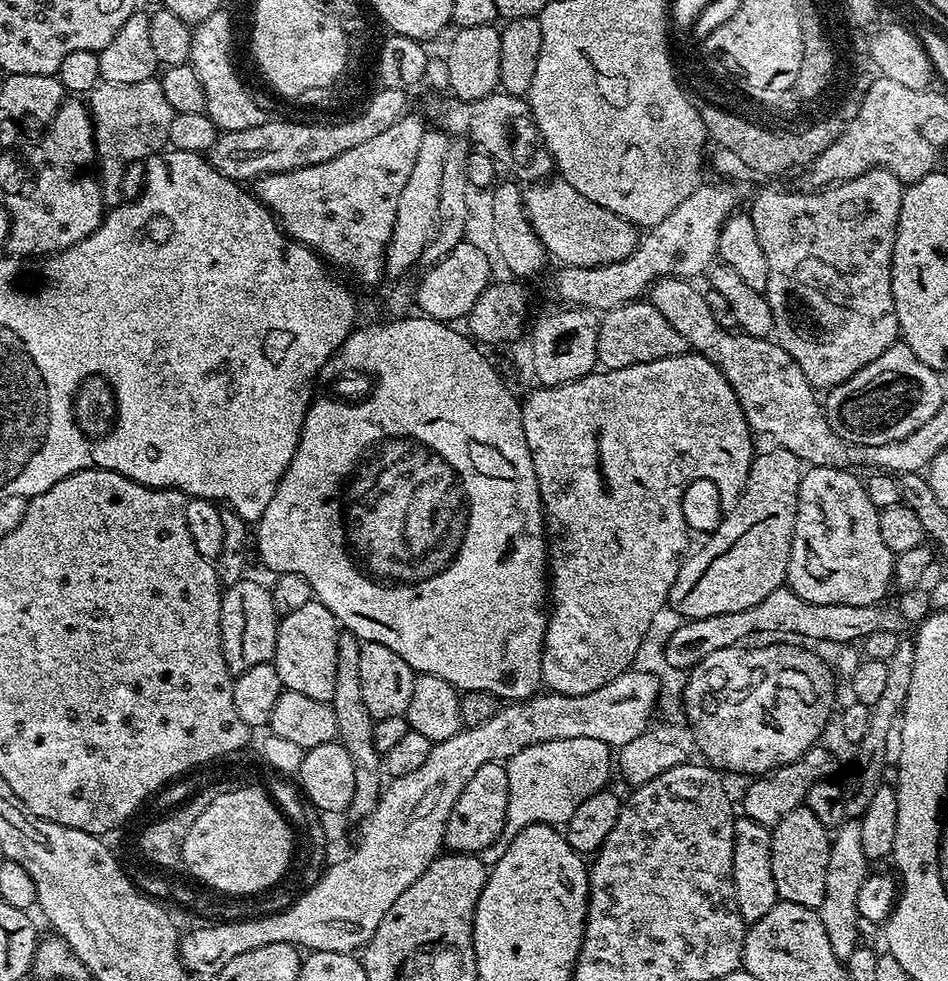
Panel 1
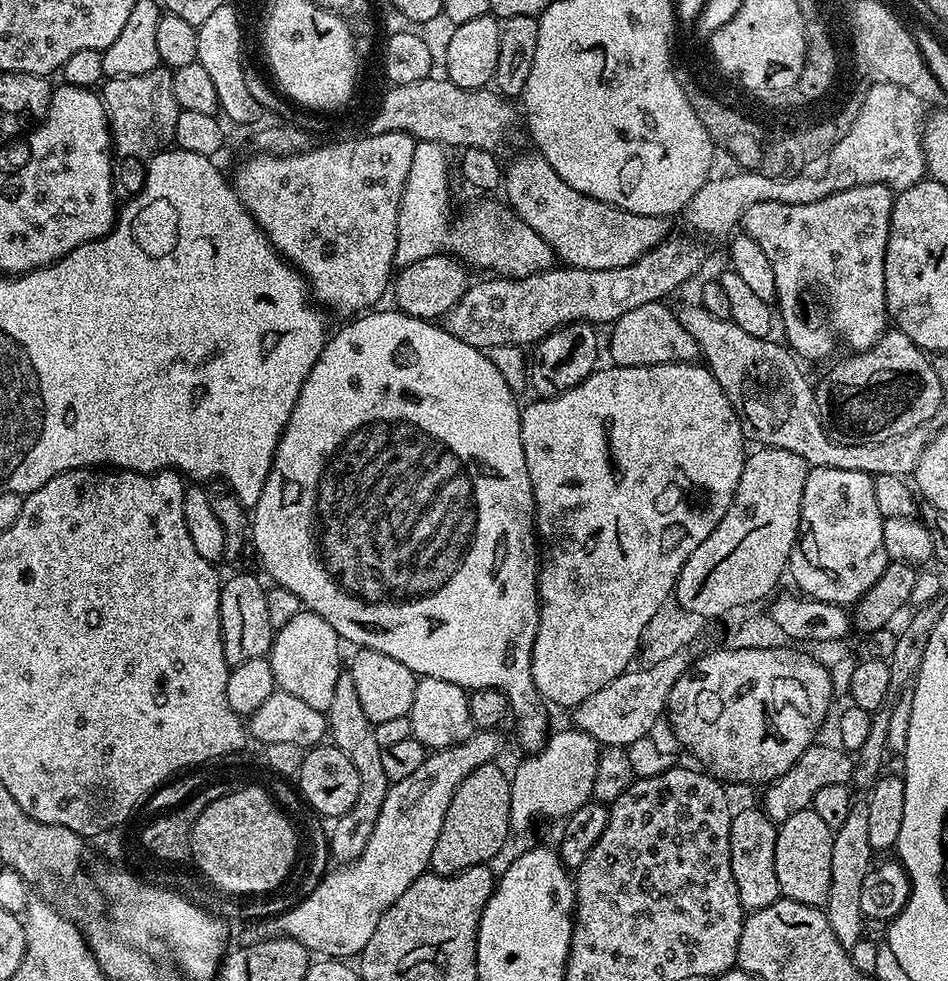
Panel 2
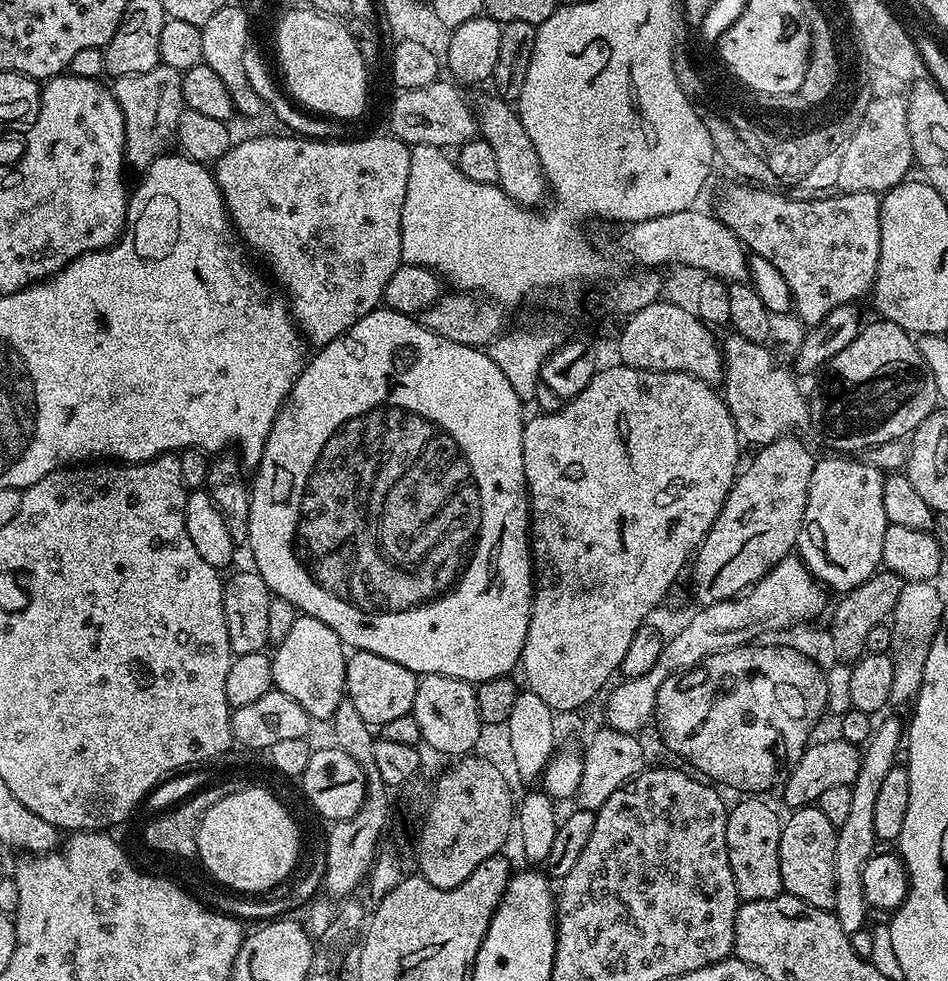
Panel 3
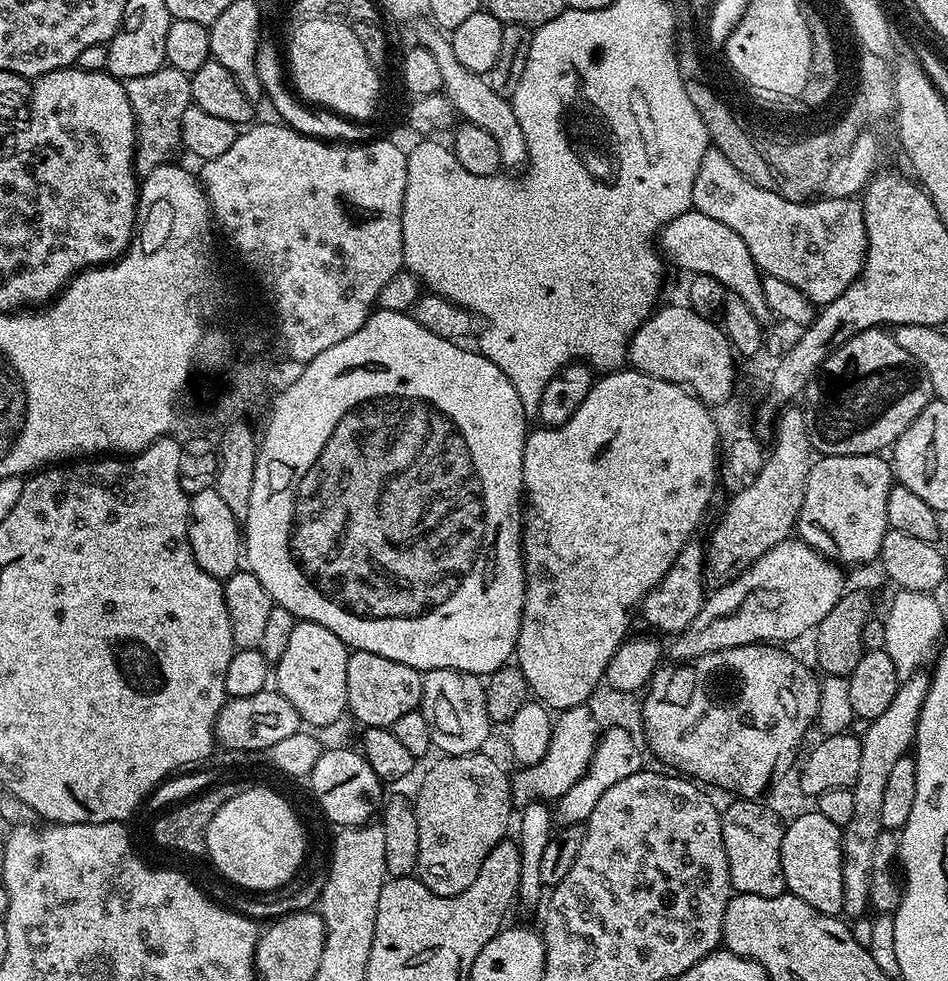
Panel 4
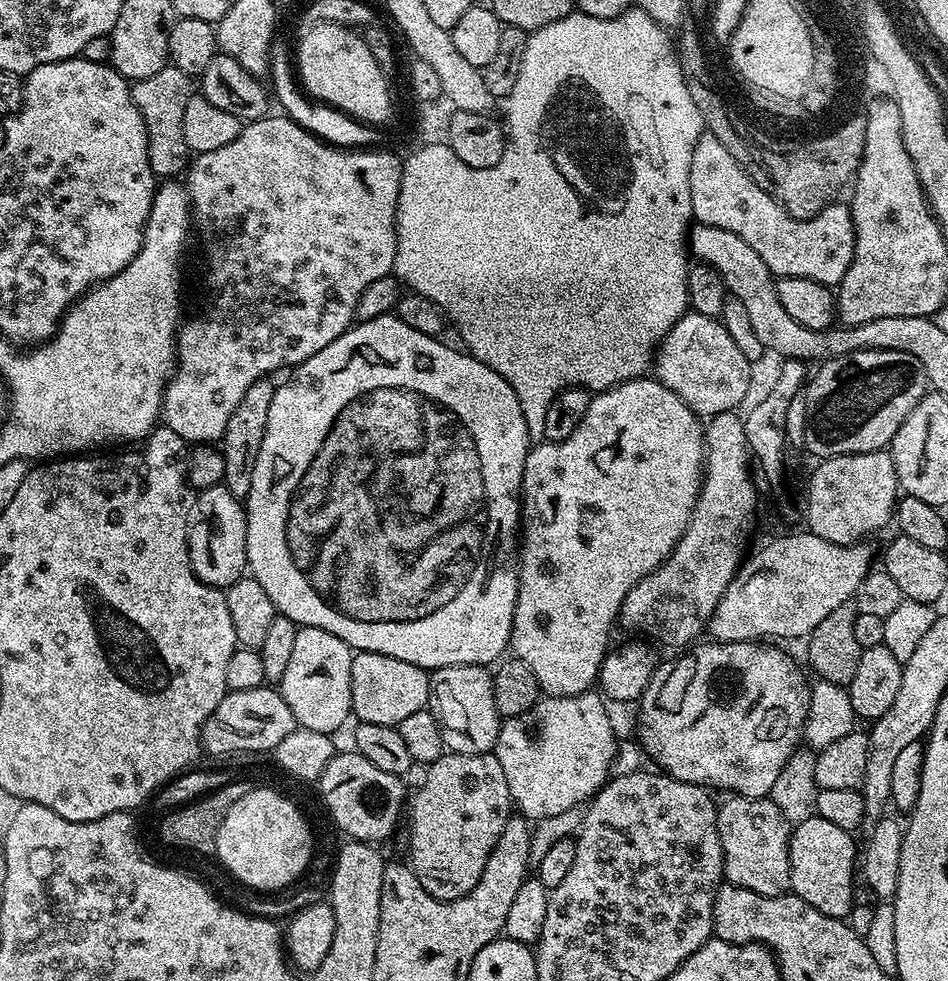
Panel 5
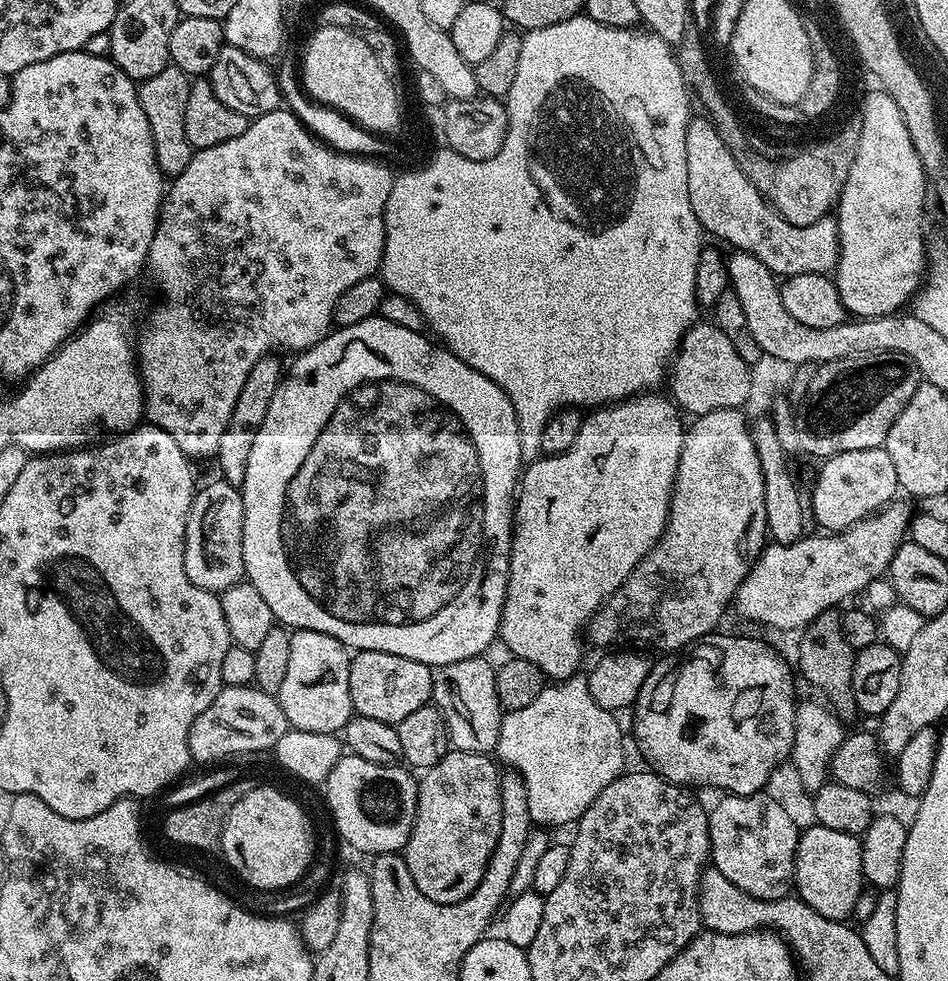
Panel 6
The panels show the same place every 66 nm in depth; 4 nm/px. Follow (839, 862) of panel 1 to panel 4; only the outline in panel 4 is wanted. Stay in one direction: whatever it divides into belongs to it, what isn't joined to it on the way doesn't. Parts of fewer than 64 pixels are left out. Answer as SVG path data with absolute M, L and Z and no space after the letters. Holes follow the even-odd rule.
M927 671L915 672L910 679L901 683L889 708L877 720L871 721L865 727L868 729L862 732L862 763L858 769L858 778L851 787L854 794L854 815L842 830L842 894L845 917L855 918L869 911L871 859L878 836L880 832L885 831L882 826L882 798L886 794L886 781L889 780L890 770L897 764L898 758L909 755L913 747L929 683L930 676Z

